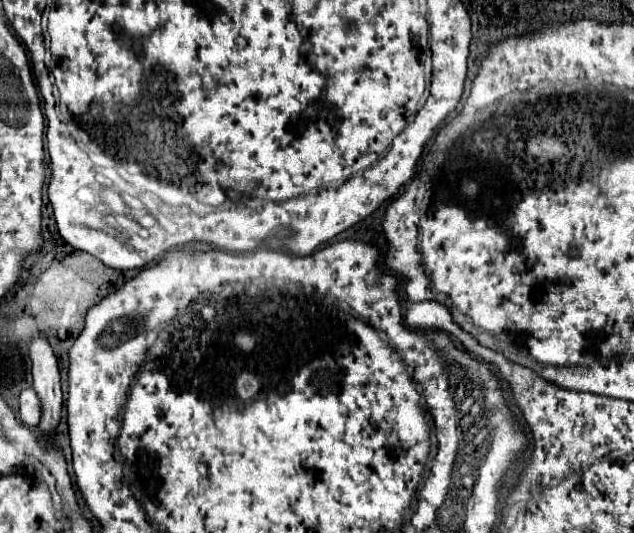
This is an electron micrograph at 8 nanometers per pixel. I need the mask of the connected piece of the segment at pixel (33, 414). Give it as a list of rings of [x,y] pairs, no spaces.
[[[32,388],[24,390],[20,394],[20,420],[26,426],[38,426],[42,416],[42,404],[38,402],[38,394],[34,394]]]

